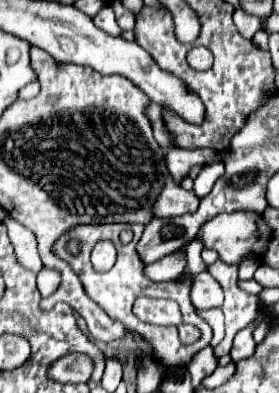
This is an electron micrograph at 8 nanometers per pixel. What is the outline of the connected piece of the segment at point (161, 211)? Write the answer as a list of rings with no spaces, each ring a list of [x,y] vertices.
[[[172,179],[166,181],[158,203],[154,205],[154,217],[176,217],[182,213],[194,213],[198,209],[200,199],[194,191],[186,191],[176,185]]]

